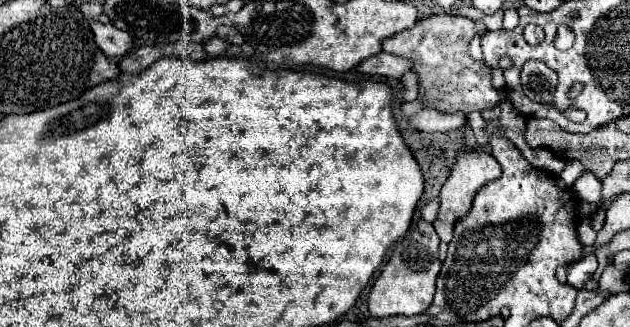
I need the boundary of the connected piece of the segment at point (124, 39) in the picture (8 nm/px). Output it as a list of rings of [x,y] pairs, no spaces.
[[[91,22],[91,30],[95,34],[95,42],[97,46],[105,52],[107,58],[119,58],[125,56],[131,46],[133,46],[133,38],[129,32],[119,30],[113,24],[101,24],[101,22]]]

